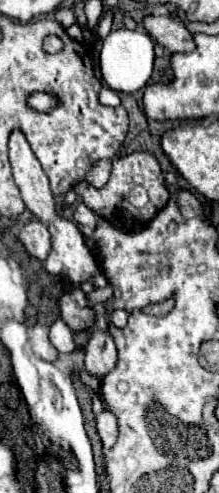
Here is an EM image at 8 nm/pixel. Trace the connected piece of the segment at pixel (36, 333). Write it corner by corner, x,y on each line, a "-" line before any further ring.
35,324
33,328
29,328
29,340
31,340
31,346
33,346
33,350
39,358
53,362
57,358
57,350
51,346
51,342
47,338
47,332
49,332
47,326

